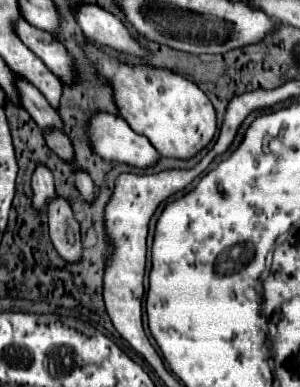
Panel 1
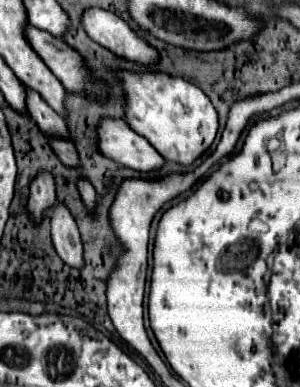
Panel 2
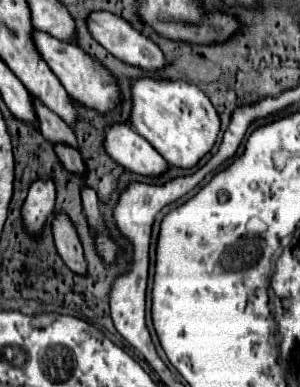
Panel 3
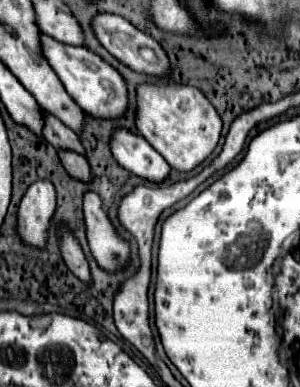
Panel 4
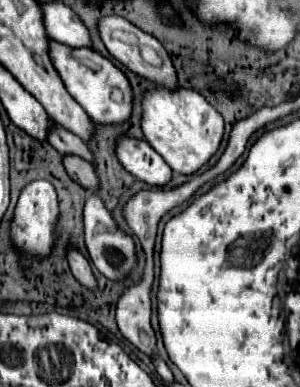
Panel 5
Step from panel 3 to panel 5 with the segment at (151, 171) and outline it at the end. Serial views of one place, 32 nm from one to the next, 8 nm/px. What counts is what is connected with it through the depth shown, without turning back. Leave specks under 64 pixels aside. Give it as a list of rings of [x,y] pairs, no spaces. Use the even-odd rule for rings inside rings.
[[[122,134],[116,140],[116,156],[132,176],[152,186],[164,186],[172,178],[172,168],[146,140]]]

